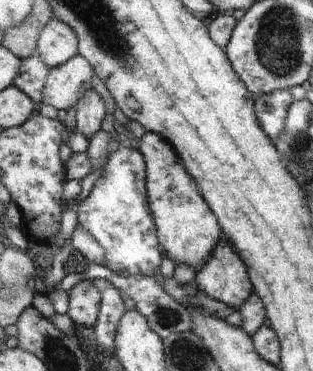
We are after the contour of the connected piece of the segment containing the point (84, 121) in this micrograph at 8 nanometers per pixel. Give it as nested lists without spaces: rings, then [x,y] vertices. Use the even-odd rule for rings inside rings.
[[[93,88],[84,94],[75,107],[76,131],[84,137],[92,137],[107,126],[109,115],[106,114],[106,104]]]

